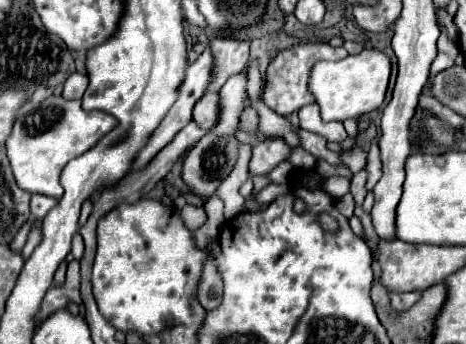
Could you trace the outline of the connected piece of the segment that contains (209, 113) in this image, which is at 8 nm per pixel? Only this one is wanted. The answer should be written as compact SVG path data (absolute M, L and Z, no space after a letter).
M205 94L201 100L197 100L193 110L193 120L203 130L215 126L215 122L219 120L219 94Z

